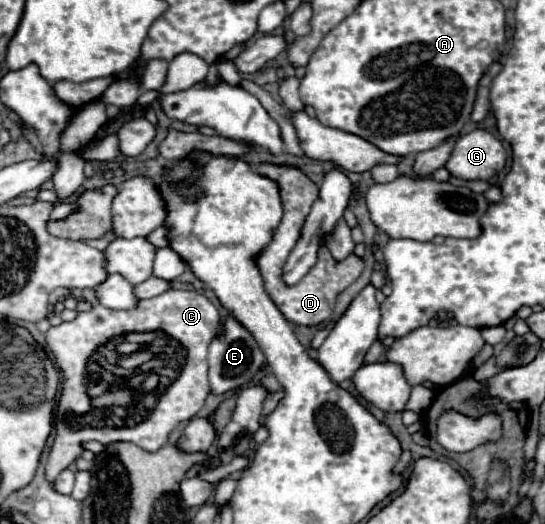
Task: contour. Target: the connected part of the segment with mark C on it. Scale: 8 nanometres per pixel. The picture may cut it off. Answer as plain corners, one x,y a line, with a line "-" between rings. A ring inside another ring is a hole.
168,290
156,298
138,302
132,310
110,310
102,304
94,302
92,310
78,314
72,322
62,322
56,328
50,328
46,332
46,344
48,350
54,356
54,362
58,370
62,370
62,396
56,408
56,436
48,454
46,462
46,478
54,482
54,478
68,468
84,450
84,440
96,440
102,444
112,444
118,440
134,442
136,446
156,452
168,442
170,432
180,426
182,422
188,422
194,418
200,408
204,406
204,400
210,392
208,386
208,346
216,338
216,328
220,324
220,314
216,306
202,294
192,290
-
162,330
164,334
172,336
182,344
182,356
170,358
170,366
176,372
176,378
166,388
166,392
158,398
156,406
148,410
148,416
142,416
134,412
134,406
120,404
120,400
100,400
88,396
88,382
86,382
86,364
88,358
94,354
94,350
102,344
106,344
112,336
122,336
128,332
156,332

